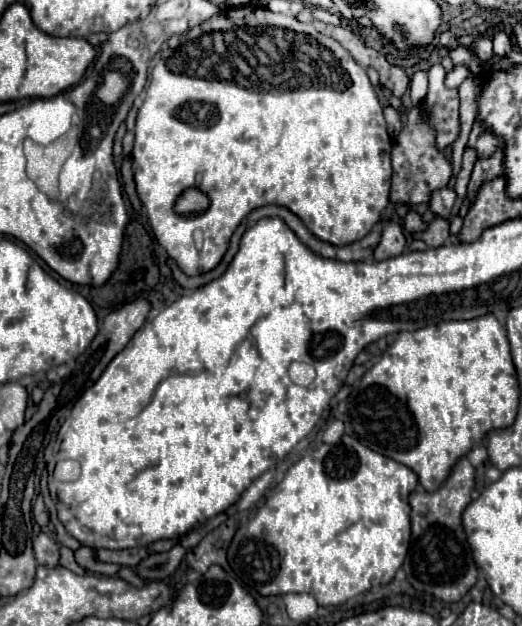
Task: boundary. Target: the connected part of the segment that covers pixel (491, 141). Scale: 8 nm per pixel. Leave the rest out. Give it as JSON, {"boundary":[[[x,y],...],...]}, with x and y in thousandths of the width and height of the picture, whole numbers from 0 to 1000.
{"boundary":[[[908,198],[904,214],[900,214],[900,224],[897,224],[897,236],[908,236],[912,246],[916,246],[916,252],[943,249],[950,243],[954,230],[958,230],[954,220],[946,220],[935,211],[927,211],[927,204],[920,198]]]}

